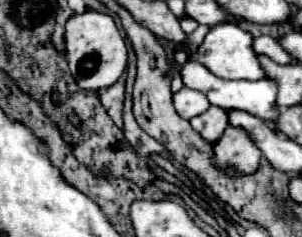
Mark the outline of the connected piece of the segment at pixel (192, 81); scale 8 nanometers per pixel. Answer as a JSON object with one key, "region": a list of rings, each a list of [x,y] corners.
{"region":[[[188,59],[182,69],[180,69],[180,77],[184,87],[200,91],[206,95],[206,99],[210,101],[210,105],[218,105],[222,109],[240,109],[246,113],[252,113],[264,121],[270,121],[274,115],[278,115],[280,107],[276,105],[276,83],[268,81],[268,79],[260,79],[260,81],[226,81],[220,77],[212,77],[212,73],[208,73],[208,69],[204,69],[202,65],[196,65],[196,61]]]}

